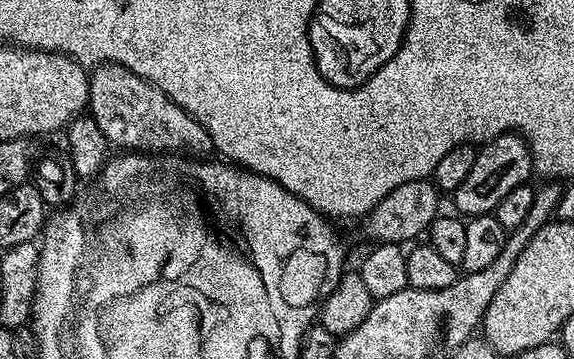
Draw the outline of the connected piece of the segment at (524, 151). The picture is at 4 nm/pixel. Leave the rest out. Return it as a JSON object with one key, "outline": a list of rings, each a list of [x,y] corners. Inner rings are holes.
{"outline":[[[502,134],[493,139],[492,142],[482,143],[478,147],[473,168],[465,180],[453,192],[455,206],[460,215],[474,216],[476,214],[490,214],[513,192],[513,188],[524,185],[527,177],[532,177],[533,167],[531,165],[531,149],[527,146],[526,140],[518,134]]]}

